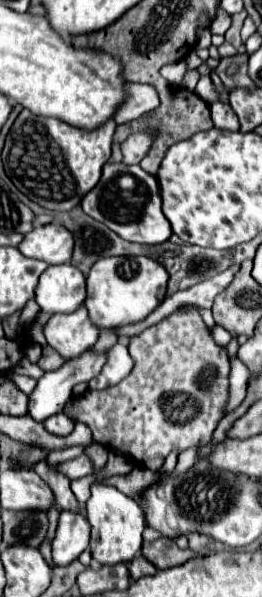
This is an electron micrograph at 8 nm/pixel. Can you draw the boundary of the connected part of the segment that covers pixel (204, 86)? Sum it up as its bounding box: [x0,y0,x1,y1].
[196,76,220,104]

